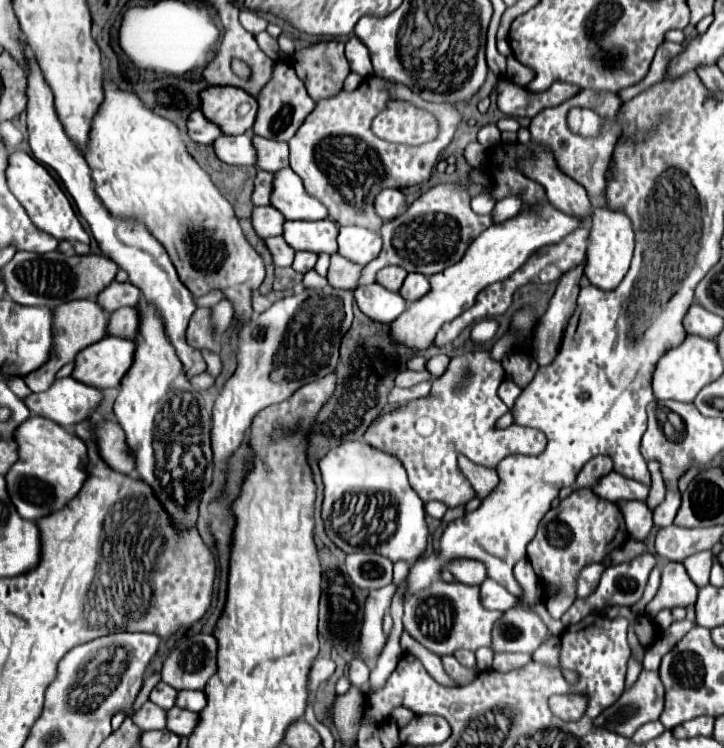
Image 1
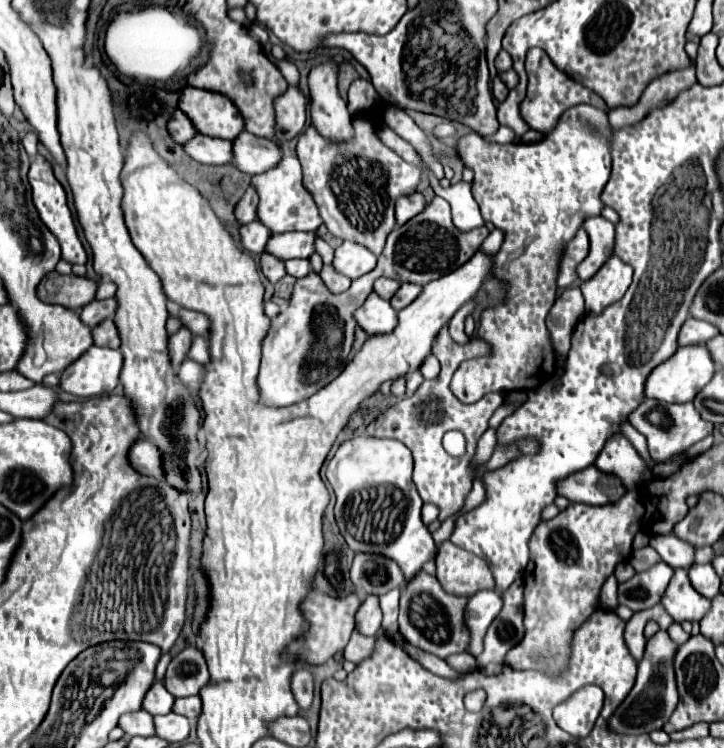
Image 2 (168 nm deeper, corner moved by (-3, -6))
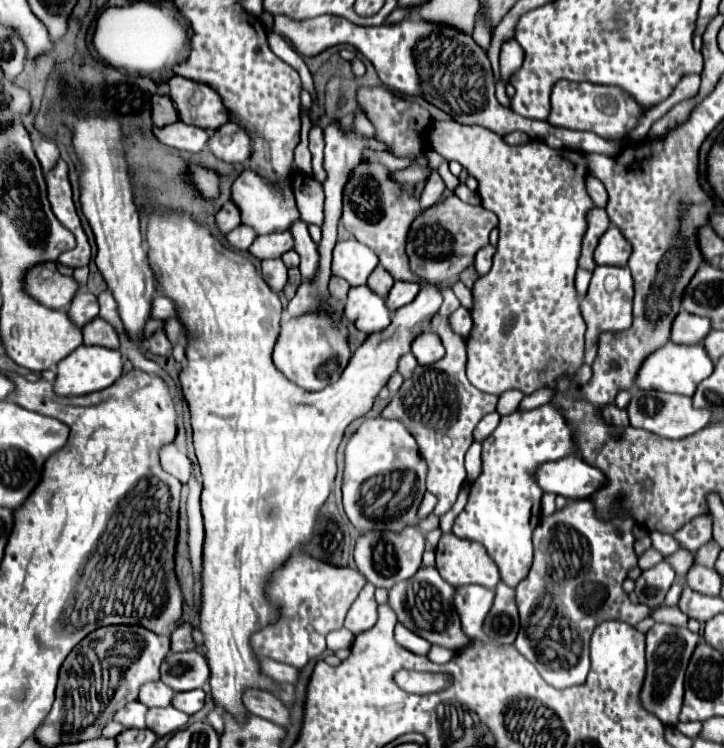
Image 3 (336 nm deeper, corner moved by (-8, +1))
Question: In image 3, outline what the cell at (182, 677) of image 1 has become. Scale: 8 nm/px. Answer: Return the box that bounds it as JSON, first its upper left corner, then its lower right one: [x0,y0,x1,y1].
[161,651,209,691]

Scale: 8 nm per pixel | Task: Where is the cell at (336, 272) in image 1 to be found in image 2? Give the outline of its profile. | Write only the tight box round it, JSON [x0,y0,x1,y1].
[320,266,350,294]

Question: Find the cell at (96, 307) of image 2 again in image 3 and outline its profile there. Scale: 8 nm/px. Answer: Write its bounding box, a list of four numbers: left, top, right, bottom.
[69,291,99,327]

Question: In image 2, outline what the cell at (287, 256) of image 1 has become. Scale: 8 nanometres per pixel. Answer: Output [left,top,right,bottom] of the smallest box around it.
[260,252,286,284]

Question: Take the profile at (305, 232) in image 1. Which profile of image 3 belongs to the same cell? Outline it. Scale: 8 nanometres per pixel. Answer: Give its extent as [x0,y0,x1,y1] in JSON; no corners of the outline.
[249,231,293,259]

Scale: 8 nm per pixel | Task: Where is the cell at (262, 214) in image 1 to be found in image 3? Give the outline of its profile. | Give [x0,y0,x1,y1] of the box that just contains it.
[227,225,257,253]

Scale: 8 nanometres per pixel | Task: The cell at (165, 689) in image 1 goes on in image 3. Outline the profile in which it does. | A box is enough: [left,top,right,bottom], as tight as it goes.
[139,681,175,707]

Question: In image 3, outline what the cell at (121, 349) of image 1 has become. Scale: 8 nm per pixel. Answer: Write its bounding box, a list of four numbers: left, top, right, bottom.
[55,345,123,395]

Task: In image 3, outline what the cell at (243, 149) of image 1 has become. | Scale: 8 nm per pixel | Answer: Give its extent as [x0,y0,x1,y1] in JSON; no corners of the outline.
[155,123,209,153]

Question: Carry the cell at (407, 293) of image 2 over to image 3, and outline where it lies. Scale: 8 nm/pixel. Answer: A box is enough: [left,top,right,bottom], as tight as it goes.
[387,281,419,311]

